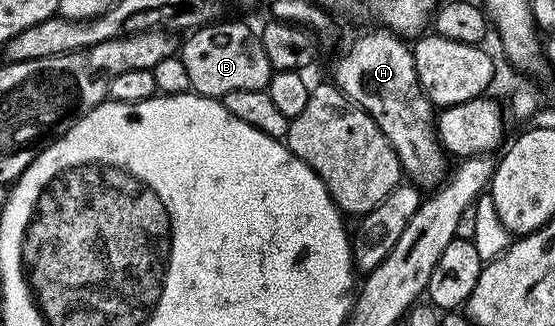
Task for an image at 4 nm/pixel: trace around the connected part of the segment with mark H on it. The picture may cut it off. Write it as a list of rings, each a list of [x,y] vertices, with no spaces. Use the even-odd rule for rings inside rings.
[[[371,28],[371,33],[362,33],[334,61],[333,84],[342,90],[345,97],[351,97],[367,115],[384,131],[388,143],[396,151],[402,164],[403,174],[419,187],[437,187],[442,184],[448,173],[447,154],[436,136],[436,109],[426,98],[420,79],[416,75],[414,50],[403,38],[388,29]]]

